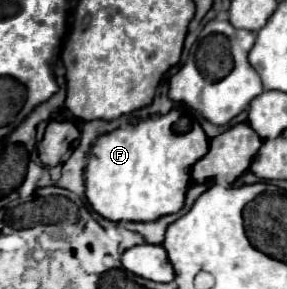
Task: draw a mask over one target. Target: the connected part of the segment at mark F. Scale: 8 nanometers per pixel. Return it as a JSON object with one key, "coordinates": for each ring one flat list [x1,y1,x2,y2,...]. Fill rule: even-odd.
{"coordinates":[[171,109,167,115,152,115,146,119,140,120,136,125,129,124,125,127,120,127,107,133,107,135,101,135,95,145,91,147,91,155,89,155,89,163,85,168,85,195,91,203,91,207,103,215,105,219,109,221,137,221,137,223,145,223,145,221,155,221,163,215,169,215,169,213,177,213,183,203,185,203,185,193,189,189,189,181,191,181,191,167,209,151,209,139,205,135,205,131,201,129,199,121,195,119,195,115,191,111,185,111,185,109]]}

